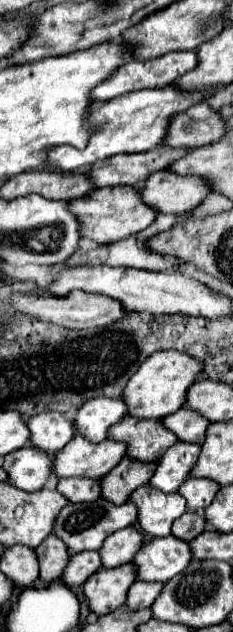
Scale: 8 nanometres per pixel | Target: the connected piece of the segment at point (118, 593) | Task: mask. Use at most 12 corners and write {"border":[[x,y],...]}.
{"border":[[131,564],[99,568],[83,584],[97,616],[123,606]]}

